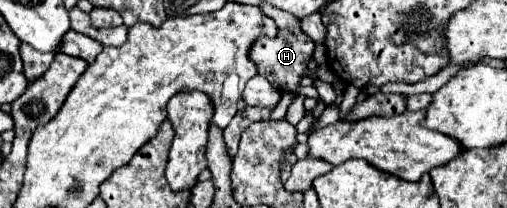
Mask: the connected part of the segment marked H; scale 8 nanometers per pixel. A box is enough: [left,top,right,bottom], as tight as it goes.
[249,28,315,94]

